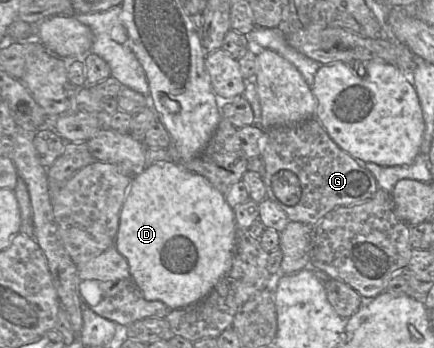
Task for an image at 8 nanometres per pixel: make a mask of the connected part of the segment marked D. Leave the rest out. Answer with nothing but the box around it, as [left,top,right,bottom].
[114,161,236,310]

